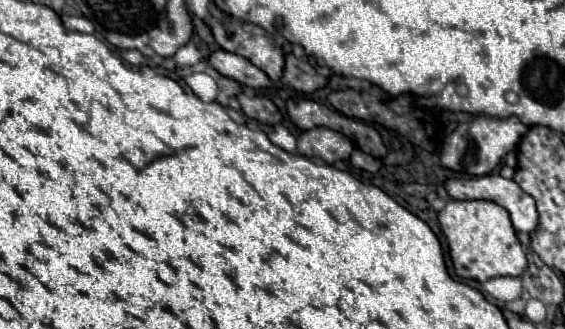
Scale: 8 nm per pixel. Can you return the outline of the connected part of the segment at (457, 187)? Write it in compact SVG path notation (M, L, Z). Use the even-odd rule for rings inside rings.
M499 173L473 179L447 179L445 189L453 199L489 199L505 207L517 231L531 233L537 229L535 201L513 179L505 179Z

